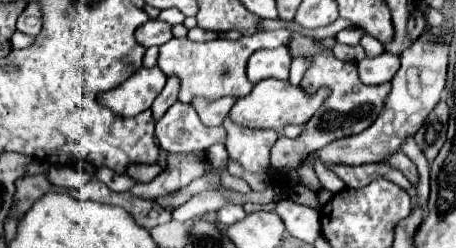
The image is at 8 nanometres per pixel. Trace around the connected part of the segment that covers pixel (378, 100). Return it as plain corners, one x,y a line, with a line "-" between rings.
291,32
289,52
293,58
295,56
311,56
313,58
313,66
305,72
301,86
309,94
313,94
321,86
327,86
327,88
331,88
331,94
323,102
323,106
315,112
311,122
307,122
305,132
299,138
291,140
291,138
281,136
279,142
275,142
275,146
271,148
271,166
277,170
283,170
283,172
299,168
303,164
303,158
307,158
307,154
311,154
311,150
321,150
323,146
327,146
327,142
347,138
347,136
359,134
365,128
369,128
375,122
375,118
379,116
379,112
383,110
385,98
391,90
389,82
385,82
383,86
367,86
367,84
359,82
357,62
343,62
343,60
335,58
333,52
321,50
317,46
317,40
301,36
297,32

